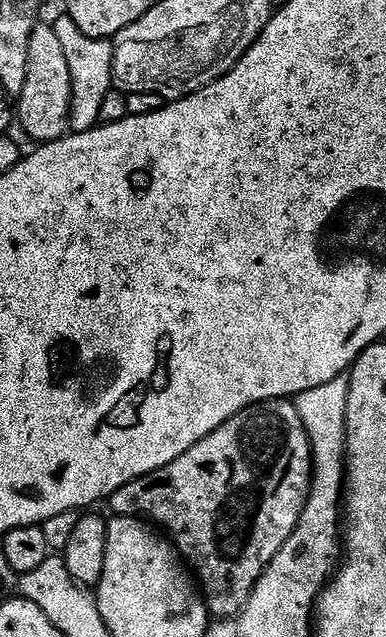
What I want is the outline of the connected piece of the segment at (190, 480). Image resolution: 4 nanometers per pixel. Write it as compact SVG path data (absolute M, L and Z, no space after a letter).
M287 398L281 400L262 400L259 404L254 404L245 410L241 410L221 426L217 426L217 430L213 430L213 434L201 438L201 442L197 442L197 446L185 450L185 454L181 454L181 458L169 462L169 466L159 468L156 472L151 472L147 476L142 476L125 486L121 486L121 490L117 490L109 498L109 505L111 504L112 508L110 511L116 516L146 518L152 525L158 526L160 529L167 528L163 529L166 535L171 543L175 545L179 555L189 565L190 571L197 577L198 587L207 601L208 613L215 618L226 618L236 616L242 611L245 604L249 602L250 592L257 586L262 572L273 561L274 555L281 550L289 538L289 534L293 534L298 519L301 518L302 511L305 510L305 502L309 494L310 484L311 443L294 403Z

